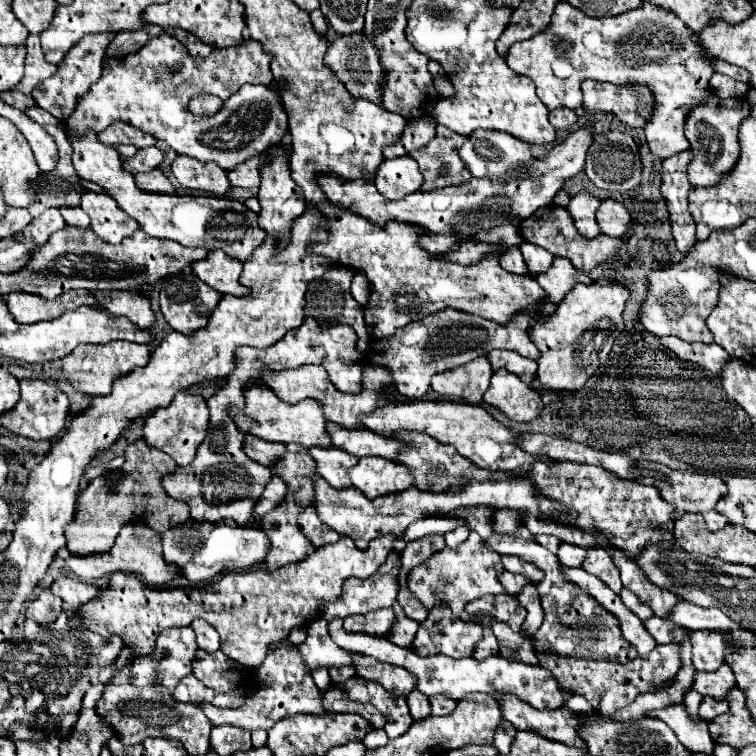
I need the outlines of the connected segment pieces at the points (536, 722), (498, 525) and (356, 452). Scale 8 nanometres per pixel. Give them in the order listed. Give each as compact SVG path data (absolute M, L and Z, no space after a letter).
M505 696L499 698L503 718L509 720L517 730L531 730L567 746L585 746L585 742L577 736L581 718L569 708L561 706L559 710L535 710L533 706L527 706L527 702L519 702L519 698L511 698L511 702L503 700Z
M497 510L495 512L495 522L493 524L493 530L495 532L507 532L507 534L515 534L515 530L519 530L519 526L525 526L521 516L515 512L515 510Z
M327 422L327 432L329 432L335 448L343 448L357 458L381 456L387 460L397 460L405 448L405 442L381 436L367 428L347 430L347 428L335 426L333 422Z

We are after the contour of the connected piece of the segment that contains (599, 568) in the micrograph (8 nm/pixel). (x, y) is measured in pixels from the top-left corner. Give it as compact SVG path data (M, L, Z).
M587 548L587 558L583 560L581 568L605 582L615 594L619 594L619 590L623 588L619 580L619 570L615 568L611 556L603 548Z

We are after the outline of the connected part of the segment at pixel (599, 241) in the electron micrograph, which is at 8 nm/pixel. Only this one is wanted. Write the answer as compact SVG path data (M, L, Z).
M543 206L543 208L539 208L535 214L531 214L531 218L525 218L519 224L519 234L531 244L537 244L545 250L551 250L551 254L569 258L573 262L573 266L581 272L591 272L593 268L611 262L613 258L617 258L617 250L623 246L621 238L611 238L611 236L605 236L605 234L599 234L597 238L591 238L591 240L583 238L575 230L571 214L561 206Z

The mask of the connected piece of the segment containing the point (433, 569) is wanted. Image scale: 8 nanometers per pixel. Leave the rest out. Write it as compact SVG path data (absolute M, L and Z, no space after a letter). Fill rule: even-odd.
M471 532L469 538L459 544L459 548L443 548L435 556L431 556L427 562L421 566L413 568L407 578L407 586L411 594L427 608L433 610L435 606L449 606L455 616L463 616L467 604L473 600L479 600L489 594L503 594L503 586L499 584L497 576L503 572L501 556L495 554L495 550L485 548L481 544L481 536L477 532ZM437 594L443 596L443 600L437 600Z

